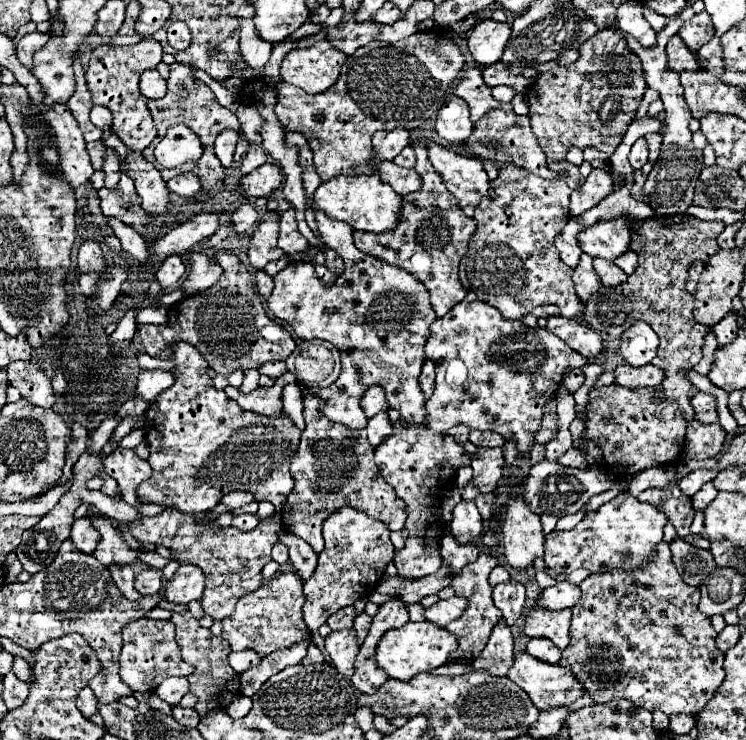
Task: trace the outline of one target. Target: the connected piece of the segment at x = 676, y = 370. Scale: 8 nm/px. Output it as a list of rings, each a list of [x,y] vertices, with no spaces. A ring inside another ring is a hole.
[[[687,214],[669,218],[647,218],[631,222],[629,248],[639,256],[639,264],[627,282],[617,286],[599,286],[599,290],[587,300],[581,314],[595,332],[605,332],[619,338],[629,328],[629,316],[633,320],[645,320],[659,336],[659,356],[655,358],[659,368],[665,370],[665,380],[659,386],[669,402],[677,402],[683,408],[683,418],[693,418],[689,404],[691,382],[683,376],[685,370],[693,368],[701,360],[701,344],[707,334],[707,326],[693,320],[693,296],[685,290],[687,270],[693,260],[709,260],[717,254],[717,236],[723,232],[725,222],[721,220],[697,220]],[[629,306],[629,316],[627,316]]]

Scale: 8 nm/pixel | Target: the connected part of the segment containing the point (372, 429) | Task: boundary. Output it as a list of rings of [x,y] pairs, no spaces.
[[[379,412],[379,414],[375,414],[375,416],[369,420],[369,424],[367,424],[365,430],[367,430],[369,442],[371,442],[373,446],[379,446],[385,438],[389,438],[389,436],[393,434],[393,424],[391,424],[387,412]]]

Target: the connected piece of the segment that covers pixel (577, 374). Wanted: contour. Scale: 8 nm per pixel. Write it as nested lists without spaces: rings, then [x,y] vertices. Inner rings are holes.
[[[577,368],[577,370],[571,370],[565,378],[563,378],[563,388],[569,390],[569,394],[575,394],[577,388],[581,388],[585,382],[585,374]]]

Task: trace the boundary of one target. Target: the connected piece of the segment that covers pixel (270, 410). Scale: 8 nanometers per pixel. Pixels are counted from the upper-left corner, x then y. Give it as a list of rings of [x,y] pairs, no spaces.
[[[287,371],[271,388],[257,388],[251,394],[241,394],[239,388],[227,386],[225,392],[229,394],[229,398],[237,398],[239,406],[245,408],[245,410],[251,410],[251,412],[257,412],[257,414],[263,414],[263,416],[281,416],[283,414],[283,410],[281,410],[281,390],[283,390],[285,384],[293,382],[296,382],[294,374]]]

